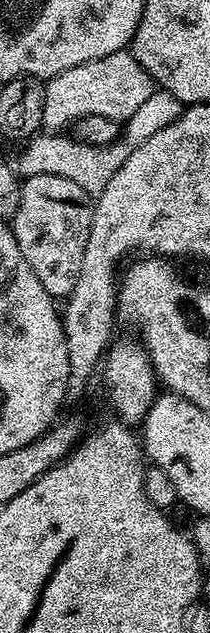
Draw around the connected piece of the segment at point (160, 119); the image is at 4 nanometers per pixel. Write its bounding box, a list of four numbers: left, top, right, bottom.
[22,88,184,195]

